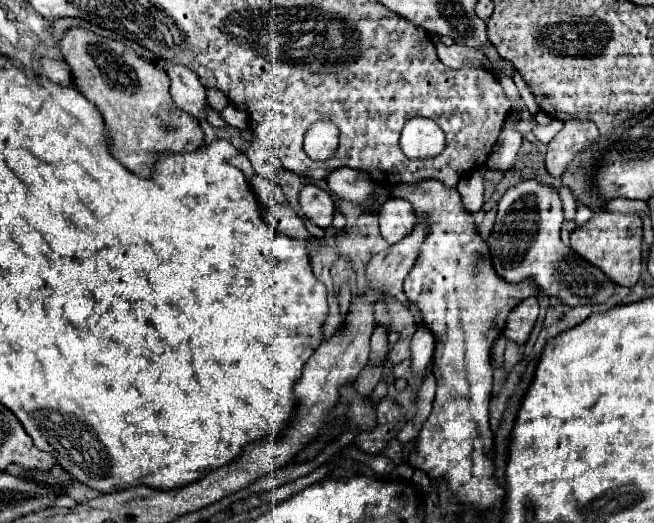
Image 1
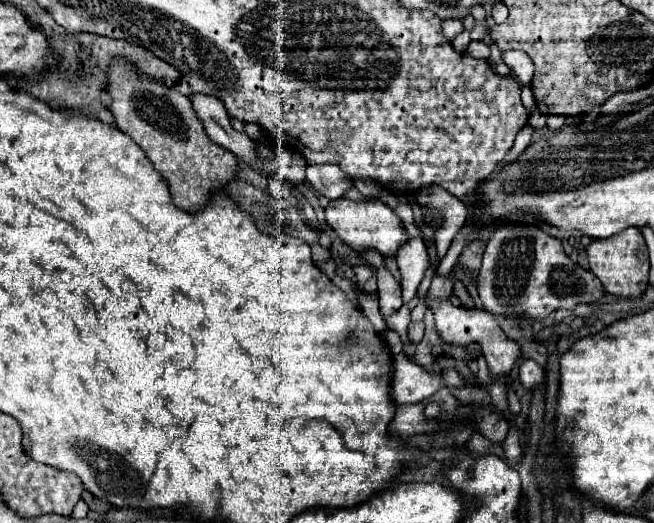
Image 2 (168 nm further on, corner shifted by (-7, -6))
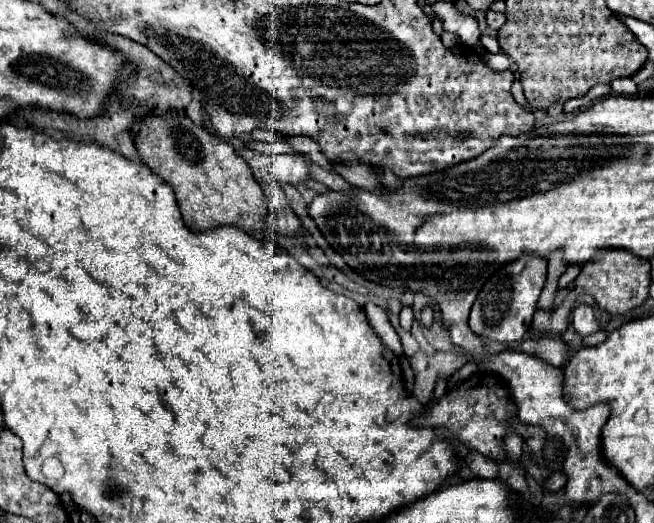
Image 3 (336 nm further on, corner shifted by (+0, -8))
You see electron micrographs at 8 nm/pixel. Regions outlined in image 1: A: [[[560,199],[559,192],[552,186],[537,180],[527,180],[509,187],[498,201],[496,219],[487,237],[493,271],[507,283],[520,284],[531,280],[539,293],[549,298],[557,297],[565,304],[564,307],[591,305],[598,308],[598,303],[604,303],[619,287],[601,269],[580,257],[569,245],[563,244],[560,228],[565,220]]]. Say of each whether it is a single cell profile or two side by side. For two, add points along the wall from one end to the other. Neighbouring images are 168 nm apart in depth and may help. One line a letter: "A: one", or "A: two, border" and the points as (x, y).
A: one

